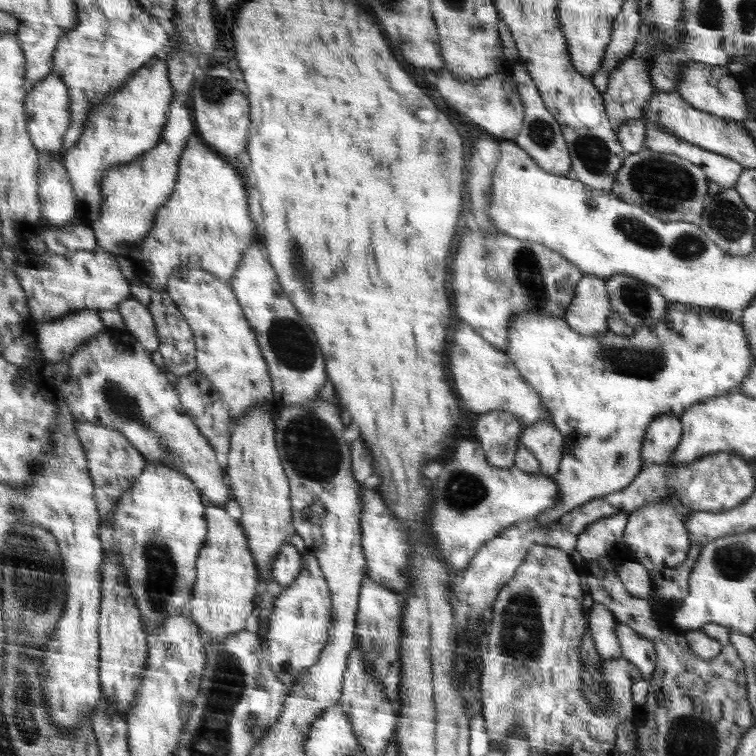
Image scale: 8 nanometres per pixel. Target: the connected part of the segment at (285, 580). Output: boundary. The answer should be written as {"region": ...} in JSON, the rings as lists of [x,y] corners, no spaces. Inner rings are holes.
{"region":[[[289,541],[282,543],[277,556],[273,557],[271,564],[272,579],[284,588],[290,585],[301,570],[302,554]]]}

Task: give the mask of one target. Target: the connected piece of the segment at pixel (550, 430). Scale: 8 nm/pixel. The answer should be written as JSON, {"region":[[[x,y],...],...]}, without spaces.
{"region":[[[541,420],[537,424],[527,426],[520,436],[519,444],[536,456],[541,463],[540,472],[548,477],[558,471],[561,460],[565,458],[565,438],[551,420]]]}

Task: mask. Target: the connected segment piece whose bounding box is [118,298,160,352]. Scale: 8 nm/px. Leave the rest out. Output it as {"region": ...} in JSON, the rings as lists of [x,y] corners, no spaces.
{"region":[[[132,298],[122,302],[118,306],[118,311],[122,314],[127,330],[130,334],[136,335],[137,339],[145,345],[146,350],[157,352],[160,346],[160,337],[156,335],[156,321],[148,309],[148,305],[141,304]]]}

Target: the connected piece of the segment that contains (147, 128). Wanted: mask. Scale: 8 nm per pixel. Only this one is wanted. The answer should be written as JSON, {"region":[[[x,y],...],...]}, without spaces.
{"region":[[[154,56],[149,62],[144,63],[130,78],[125,86],[118,88],[102,103],[94,103],[86,121],[86,129],[82,131],[82,139],[76,147],[67,151],[65,165],[70,169],[70,176],[76,193],[78,194],[78,210],[80,222],[86,225],[96,223],[102,215],[102,189],[104,177],[108,170],[124,163],[134,163],[146,151],[154,148],[160,141],[162,131],[165,130],[166,119],[169,118],[170,103],[173,102],[173,86],[168,77],[169,70],[165,61]]]}

